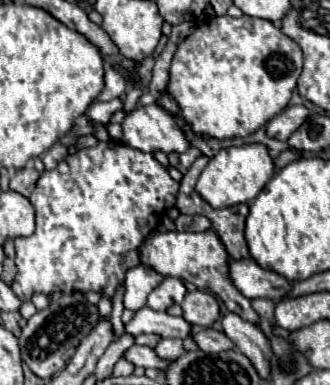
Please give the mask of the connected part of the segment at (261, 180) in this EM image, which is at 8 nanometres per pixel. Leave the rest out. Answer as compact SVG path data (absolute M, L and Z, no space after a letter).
M263 144L231 146L219 150L219 154L215 154L209 160L209 164L205 166L205 170L197 180L195 190L213 208L227 208L243 202L251 202L261 192L261 188L269 182L271 176L273 176L273 158L267 146Z

